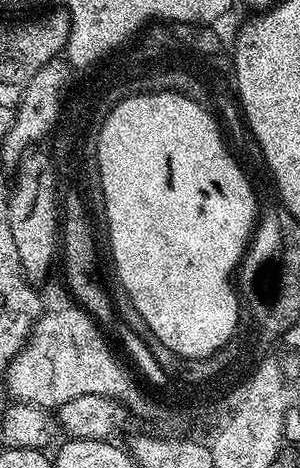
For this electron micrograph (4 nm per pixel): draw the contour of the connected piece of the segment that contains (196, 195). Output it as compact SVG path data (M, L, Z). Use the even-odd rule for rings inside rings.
M136 97L136 102L120 105L119 111L112 115L112 121L106 122L104 141L102 142L102 163L104 164L104 189L106 190L106 216L112 217L112 265L116 268L118 285L125 289L133 300L134 307L142 319L174 351L183 358L208 357L222 348L227 341L237 335L236 324L240 321L240 302L234 288L234 274L237 272L241 258L249 246L254 226L258 221L258 204L256 193L250 177L240 170L238 162L232 158L232 149L228 145L221 147L216 138L216 130L210 128L210 122L202 119L194 106L182 99L170 100L166 97Z

